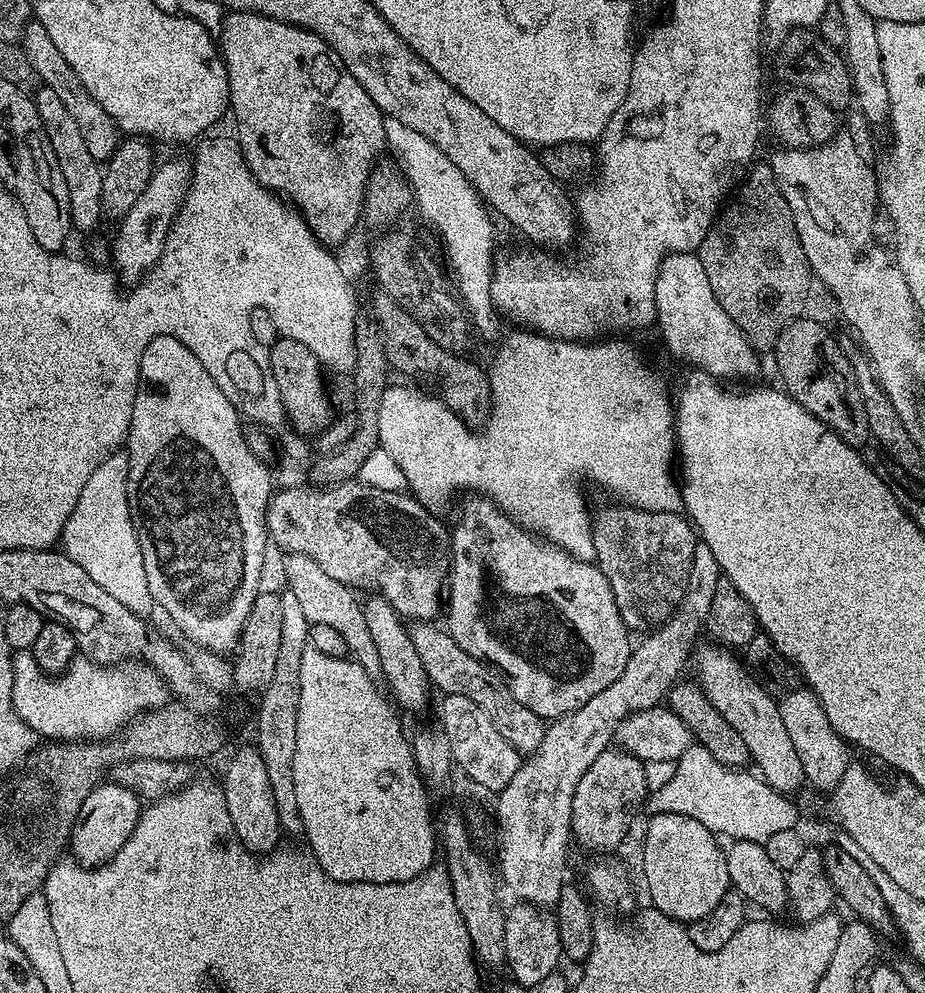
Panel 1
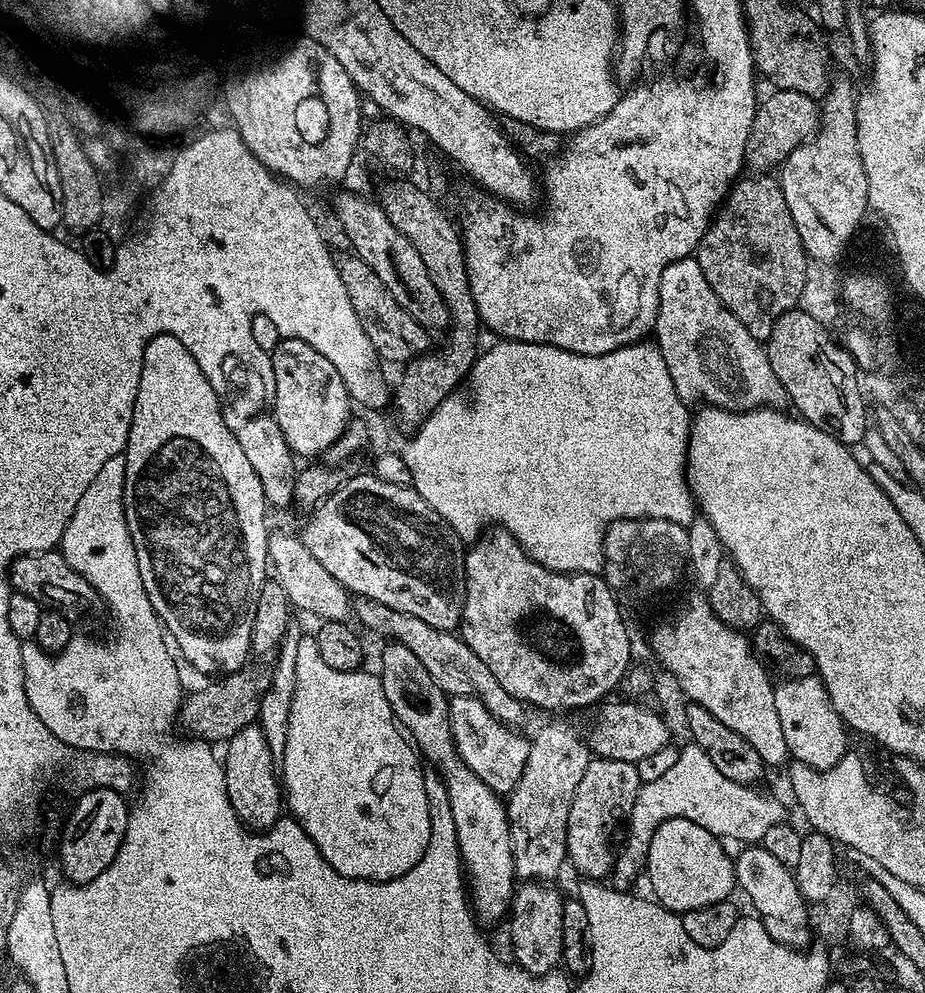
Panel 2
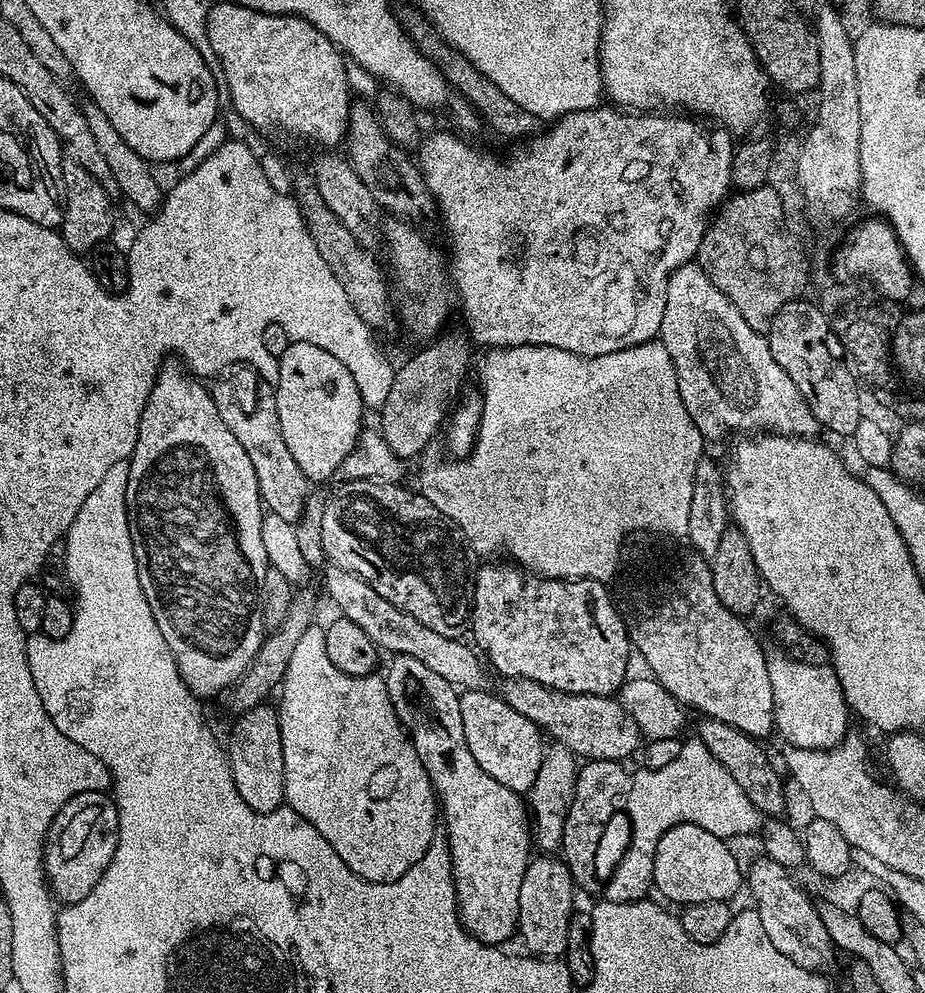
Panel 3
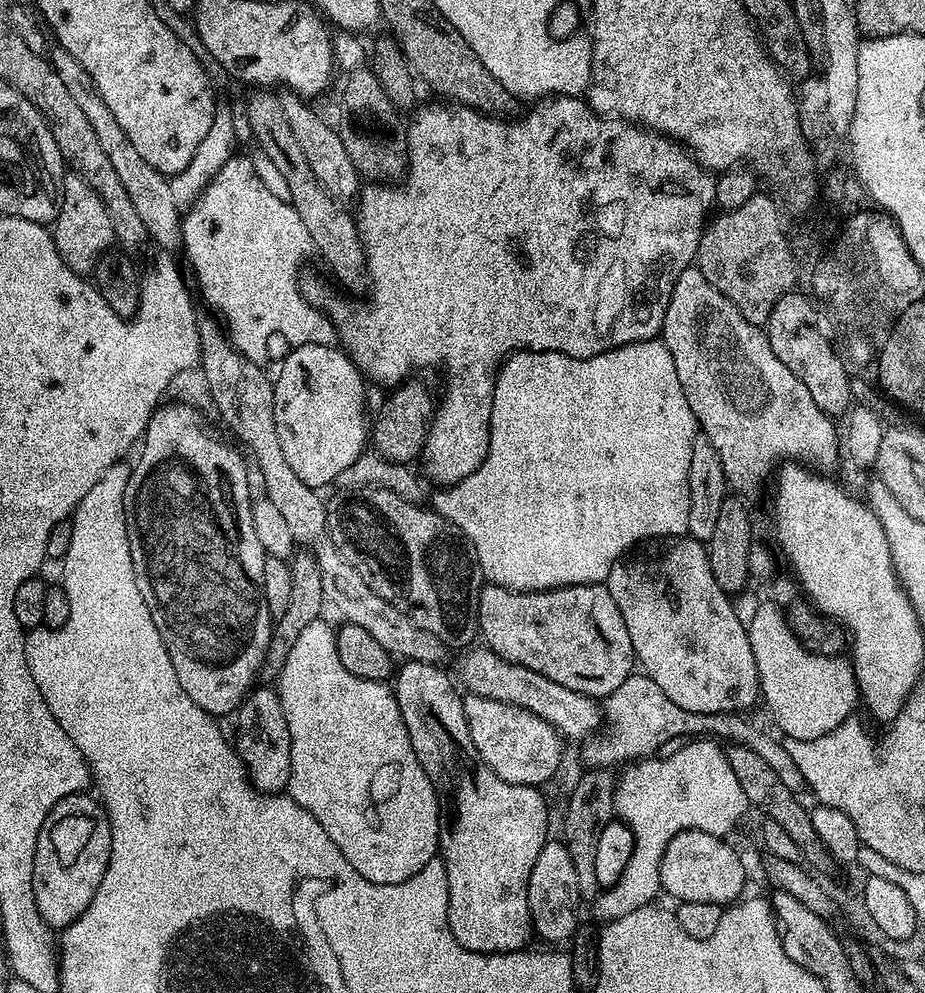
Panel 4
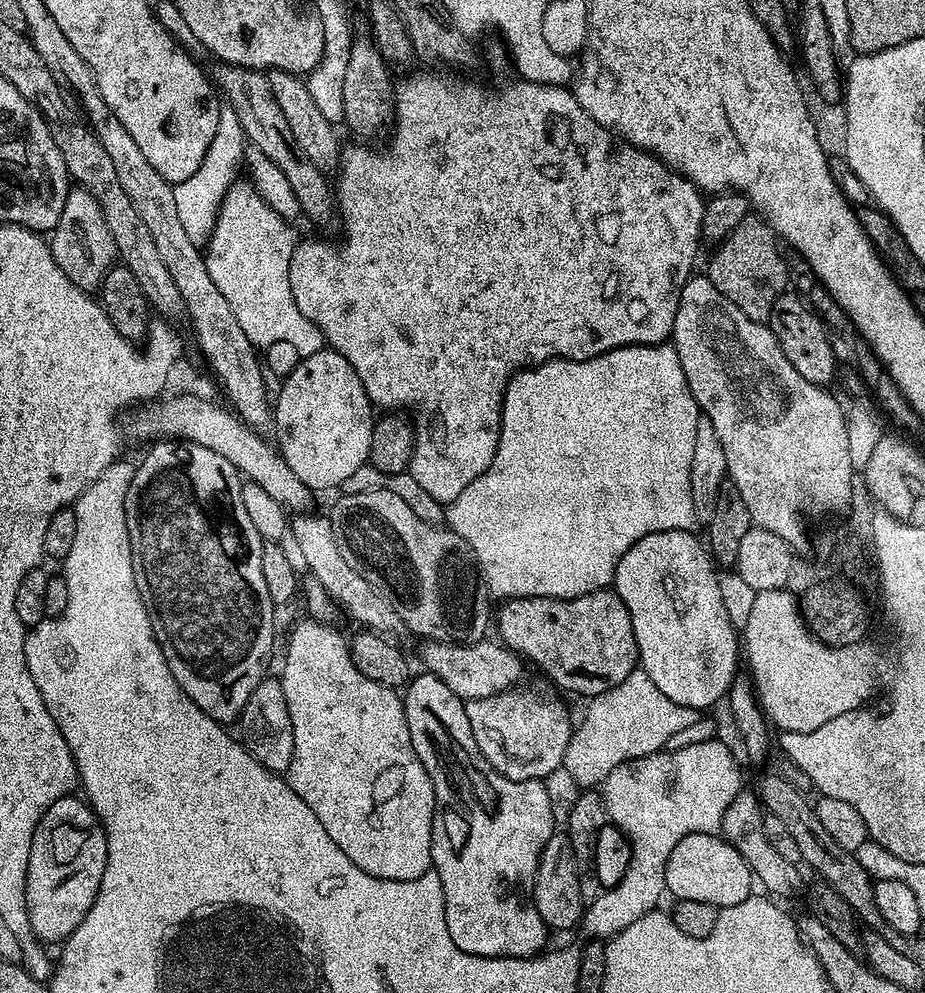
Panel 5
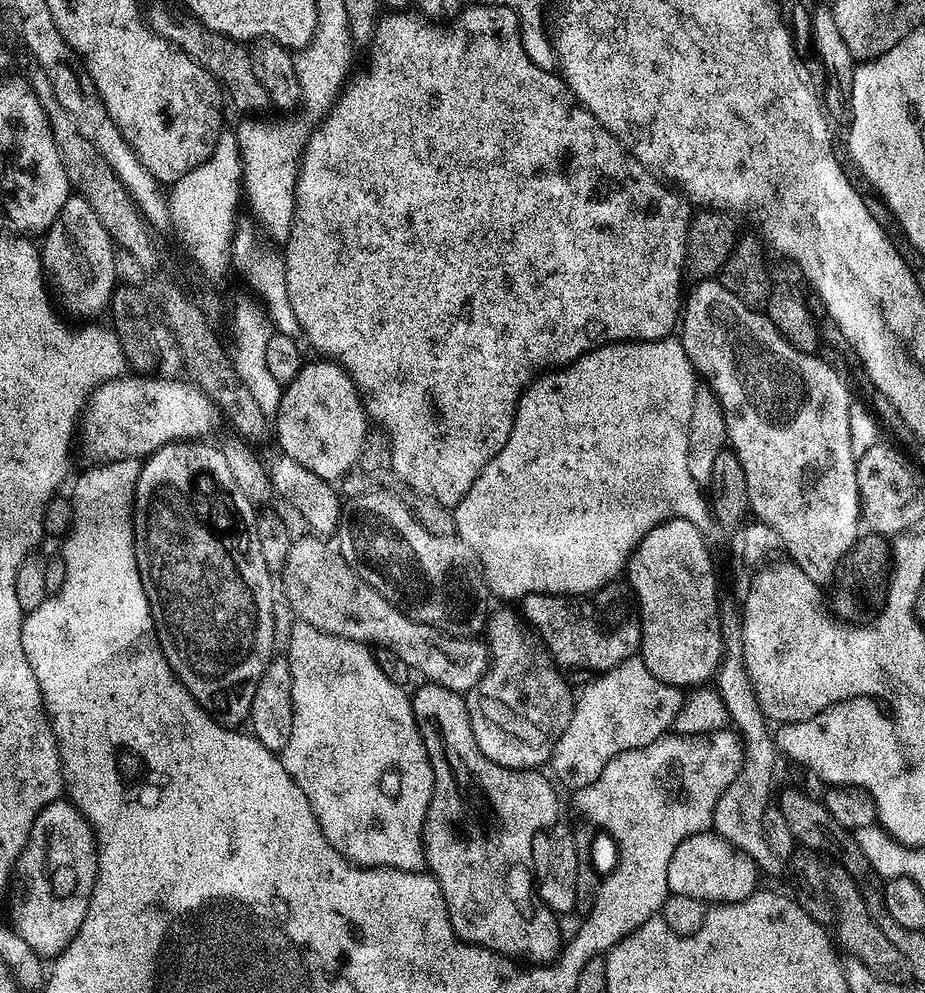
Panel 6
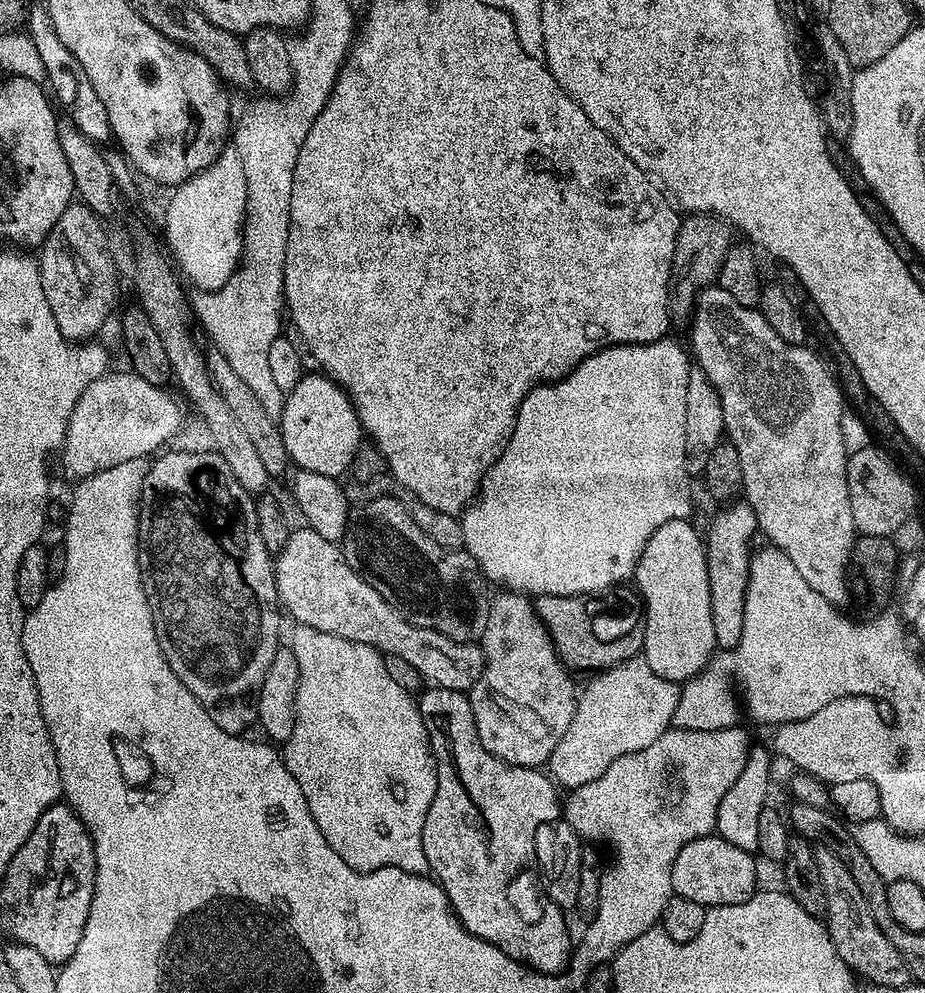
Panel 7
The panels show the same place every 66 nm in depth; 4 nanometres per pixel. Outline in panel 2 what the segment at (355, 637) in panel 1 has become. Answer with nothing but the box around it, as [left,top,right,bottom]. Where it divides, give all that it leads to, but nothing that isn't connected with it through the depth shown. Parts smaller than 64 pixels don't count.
[268,531,354,621]

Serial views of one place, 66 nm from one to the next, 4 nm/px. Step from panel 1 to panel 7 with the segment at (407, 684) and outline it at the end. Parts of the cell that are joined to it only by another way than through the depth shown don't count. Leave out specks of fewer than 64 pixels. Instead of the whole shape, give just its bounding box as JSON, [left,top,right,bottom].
[418,686,574,972]

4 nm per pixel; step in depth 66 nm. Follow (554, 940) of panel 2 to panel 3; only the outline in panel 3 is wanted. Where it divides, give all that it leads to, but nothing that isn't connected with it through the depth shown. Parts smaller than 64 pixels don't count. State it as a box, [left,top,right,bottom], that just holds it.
[518,854,574,958]

